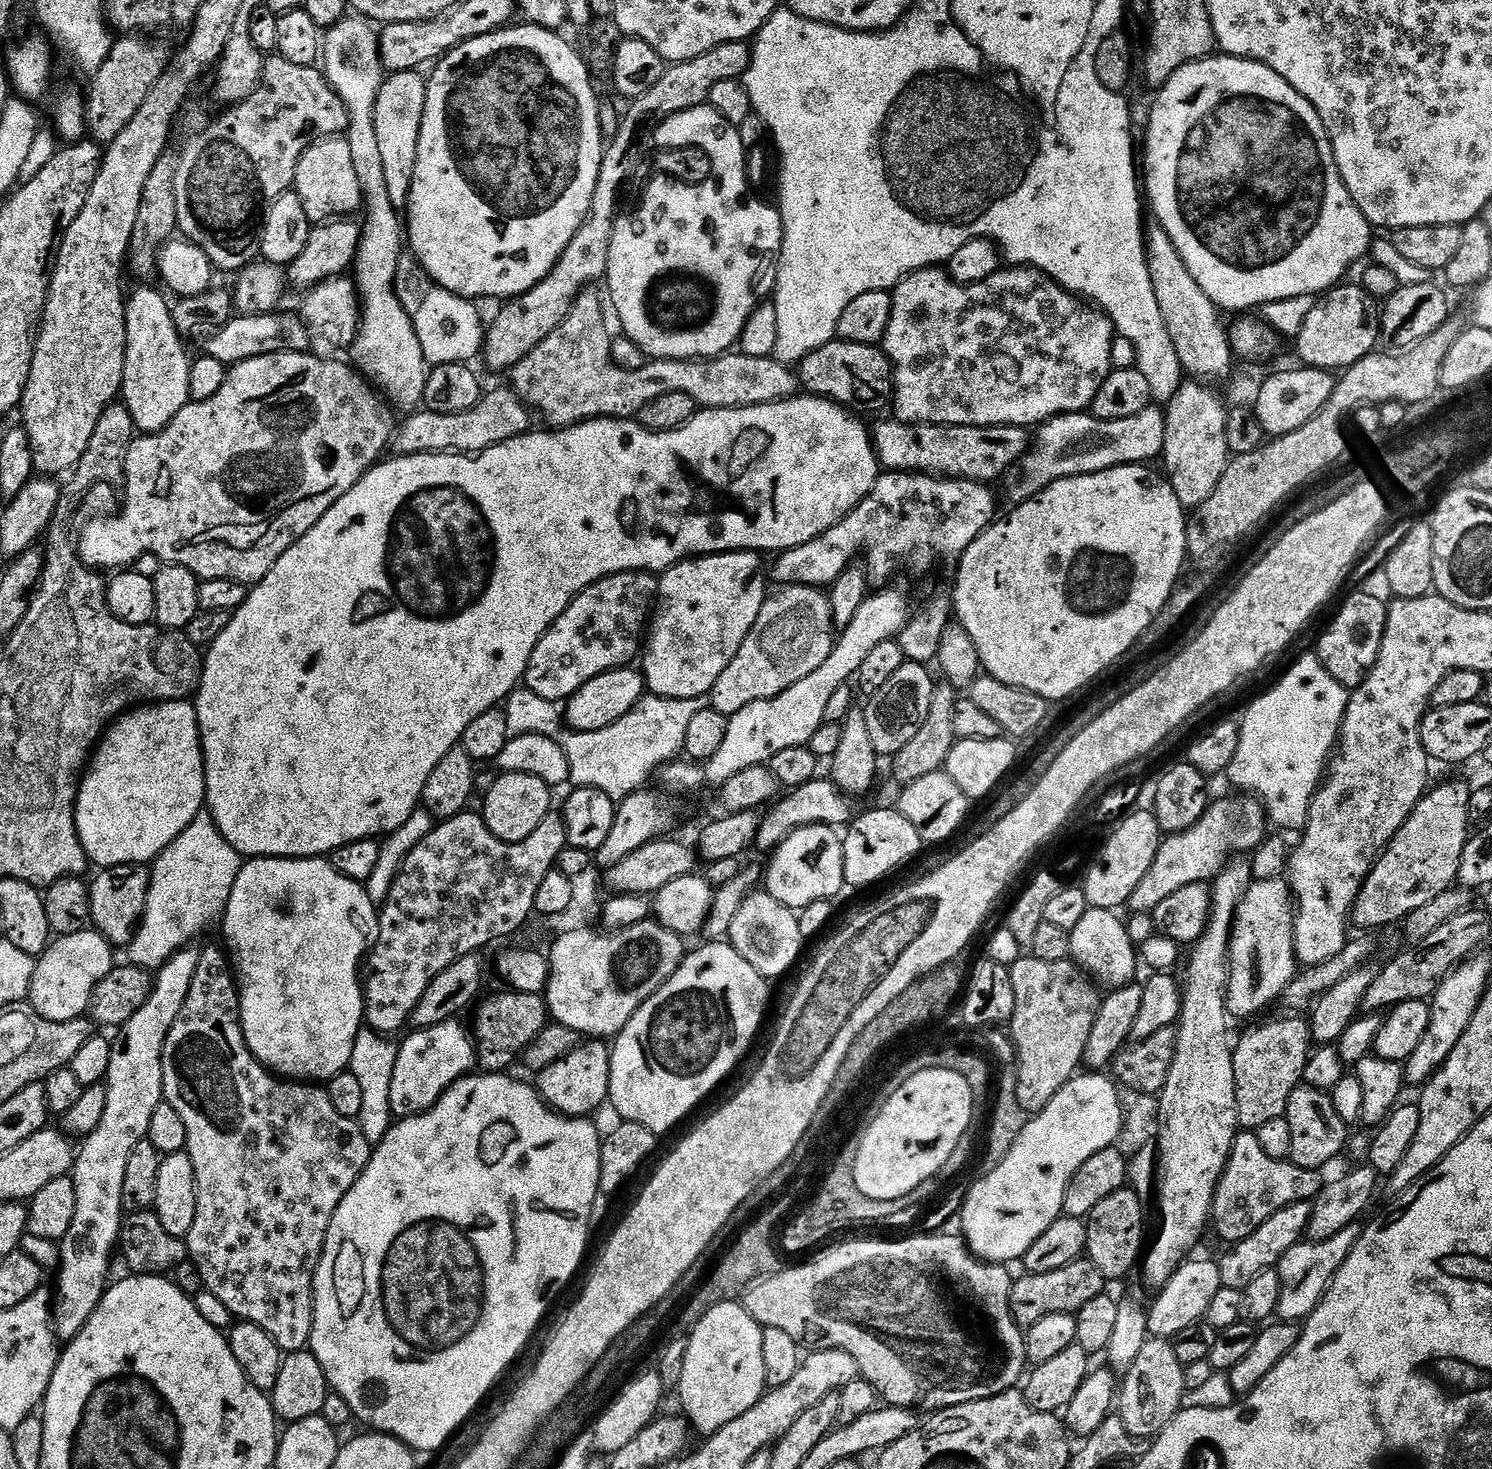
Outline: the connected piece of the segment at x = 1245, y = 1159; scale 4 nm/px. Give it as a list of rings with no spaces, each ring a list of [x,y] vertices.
[[[1239,1131],[1235,1137],[1228,1165],[1217,1183],[1210,1206],[1213,1223],[1216,1222],[1221,1232],[1227,1234],[1234,1242],[1252,1236],[1273,1214],[1303,1197],[1303,1169],[1291,1161],[1269,1155],[1257,1133],[1247,1131]]]

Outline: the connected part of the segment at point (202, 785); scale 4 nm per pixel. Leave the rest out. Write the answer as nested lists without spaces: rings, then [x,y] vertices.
[[[185,698],[183,700],[149,702],[143,706],[136,706],[125,711],[105,731],[94,755],[91,757],[90,767],[83,773],[82,783],[76,798],[76,827],[80,829],[80,839],[84,842],[91,863],[92,860],[96,864],[102,863],[103,860],[110,860],[108,862],[140,862],[144,860],[142,859],[143,856],[155,857],[167,850],[196,821],[196,817],[201,815],[203,808],[200,807],[203,806],[204,800],[206,801],[208,796],[209,777],[206,775],[206,748],[200,745],[200,720],[202,724],[202,716],[201,713],[200,716],[196,713],[196,708],[191,704],[192,702],[191,699]]]

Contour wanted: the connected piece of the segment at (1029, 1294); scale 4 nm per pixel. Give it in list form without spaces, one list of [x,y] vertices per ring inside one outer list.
[[[1079,1258],[1054,1271],[1040,1274],[1026,1274],[1013,1283],[1009,1291],[1009,1309],[1019,1327],[1029,1328],[1040,1319],[1054,1313],[1078,1314],[1088,1302],[1107,1293],[1109,1277],[1098,1264],[1089,1258]]]

